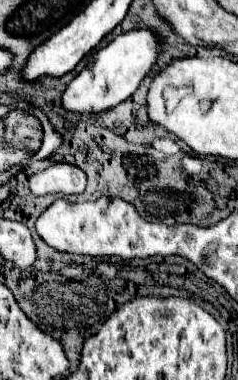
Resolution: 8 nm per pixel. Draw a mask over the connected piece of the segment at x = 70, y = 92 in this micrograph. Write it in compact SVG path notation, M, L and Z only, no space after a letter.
M139 28L119 34L113 42L109 42L105 48L99 48L91 56L91 68L87 66L73 78L73 82L63 92L63 108L71 112L103 112L119 102L133 96L133 92L139 88L139 84L159 66L163 40L153 28Z

